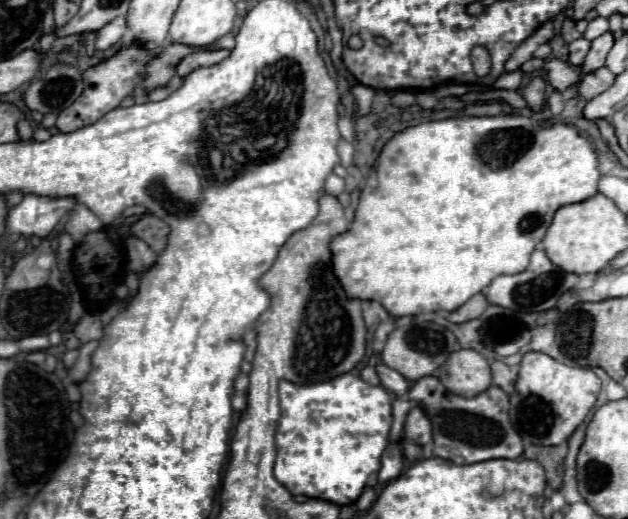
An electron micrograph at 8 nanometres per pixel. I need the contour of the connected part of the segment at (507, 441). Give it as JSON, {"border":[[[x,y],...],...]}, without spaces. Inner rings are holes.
{"border":[[[426,376],[412,384],[408,400],[426,410],[426,418],[432,422],[434,456],[438,458],[454,464],[476,464],[492,458],[516,460],[522,456],[522,438],[508,420],[508,394],[498,386],[490,386],[474,398],[462,398],[448,392],[436,376]]]}

